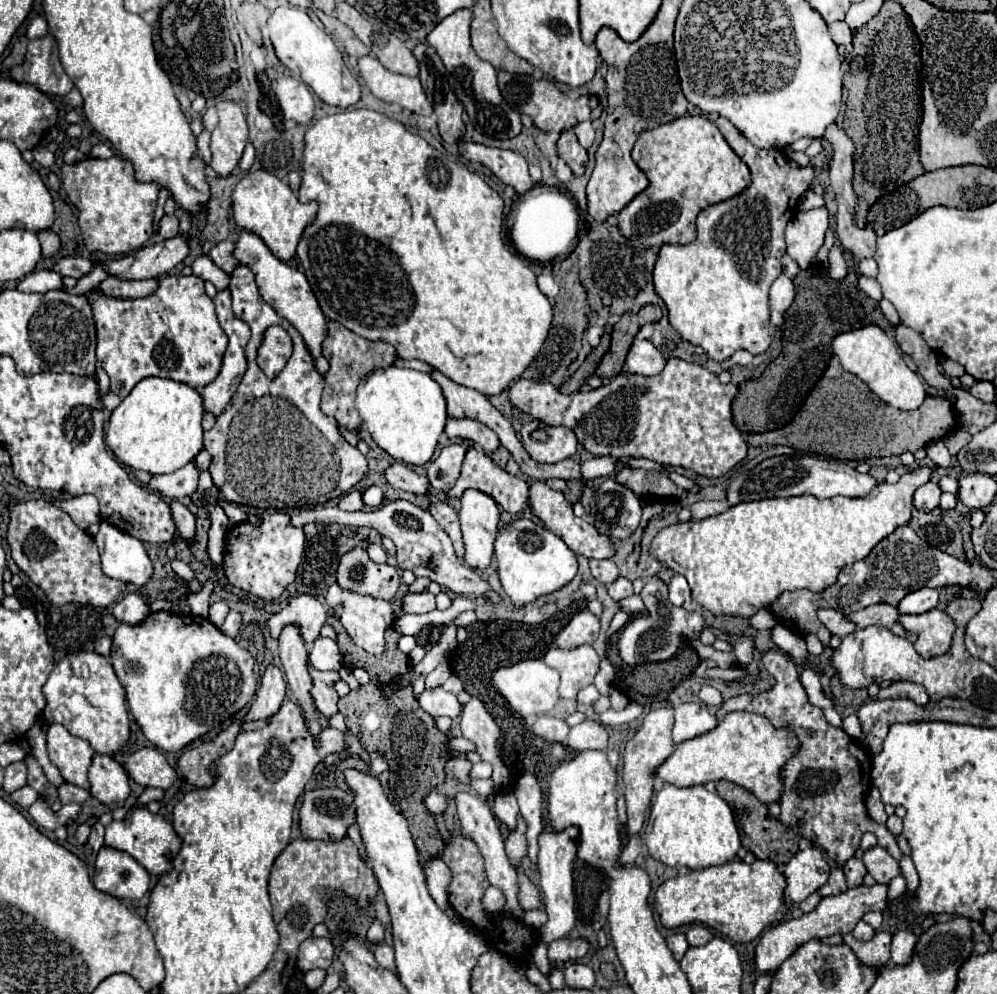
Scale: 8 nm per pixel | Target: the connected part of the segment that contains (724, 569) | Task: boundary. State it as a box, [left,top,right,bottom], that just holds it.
[651,468,931,618]

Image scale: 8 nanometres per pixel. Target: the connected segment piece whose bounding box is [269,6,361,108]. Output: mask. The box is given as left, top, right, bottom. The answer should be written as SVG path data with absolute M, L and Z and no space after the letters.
M285 6L277 8L271 18L269 18L269 32L271 32L271 42L275 48L277 58L281 60L283 66L289 70L295 70L301 80L313 88L313 92L329 106L337 108L349 108L359 102L361 98L361 86L357 78L345 68L343 56L331 36L319 28L305 10Z

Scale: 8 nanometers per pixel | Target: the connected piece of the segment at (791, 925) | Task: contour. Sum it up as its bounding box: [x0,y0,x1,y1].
[755,884,887,974]

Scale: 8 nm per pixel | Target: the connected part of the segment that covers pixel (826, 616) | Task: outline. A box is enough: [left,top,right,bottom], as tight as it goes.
[817,608,857,638]

